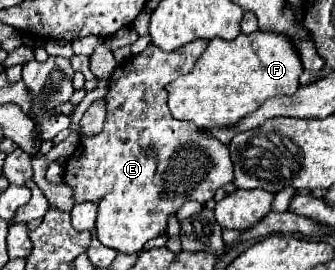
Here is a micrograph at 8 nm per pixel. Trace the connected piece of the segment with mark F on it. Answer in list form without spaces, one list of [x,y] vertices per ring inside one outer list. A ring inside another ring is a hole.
[[[253,32],[253,34],[239,34],[235,40],[209,40],[207,48],[195,62],[193,70],[165,86],[169,94],[169,110],[173,118],[193,122],[195,126],[233,126],[243,116],[255,112],[267,98],[277,94],[293,94],[299,88],[299,74],[301,62],[297,60],[297,50],[289,46],[289,38],[275,34],[275,32]]]

